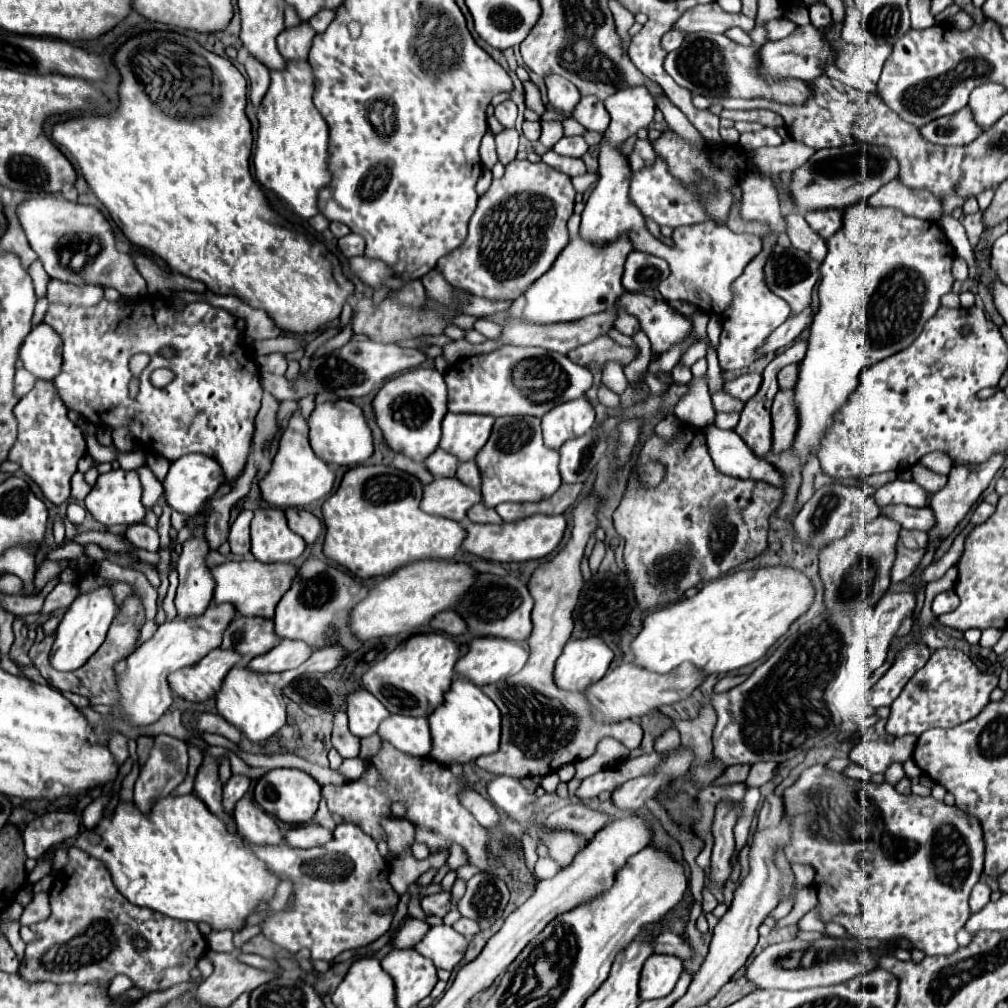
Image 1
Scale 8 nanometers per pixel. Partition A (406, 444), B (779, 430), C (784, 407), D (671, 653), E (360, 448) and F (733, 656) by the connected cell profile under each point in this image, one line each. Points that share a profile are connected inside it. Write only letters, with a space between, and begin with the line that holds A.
A
B C
D F
E

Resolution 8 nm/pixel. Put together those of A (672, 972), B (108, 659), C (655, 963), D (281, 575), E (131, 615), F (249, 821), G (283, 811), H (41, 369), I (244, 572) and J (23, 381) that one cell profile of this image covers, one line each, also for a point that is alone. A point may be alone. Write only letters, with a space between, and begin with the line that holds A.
A C
B E
D I
F
G
H
J

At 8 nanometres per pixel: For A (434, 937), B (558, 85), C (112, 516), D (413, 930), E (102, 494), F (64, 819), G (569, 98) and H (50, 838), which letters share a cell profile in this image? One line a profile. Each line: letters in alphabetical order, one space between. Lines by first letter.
A
B G
C E
D
F H

